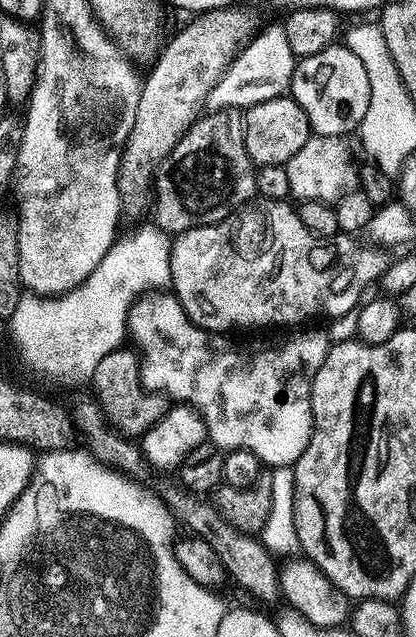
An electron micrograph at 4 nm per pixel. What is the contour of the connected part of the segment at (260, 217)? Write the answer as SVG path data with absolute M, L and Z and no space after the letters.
M264 198L254 199L252 202L248 204L241 205L240 208L237 209L236 212L232 212L230 216L227 218L223 218L218 222L218 224L208 224L207 226L199 226L198 228L192 228L191 230L187 230L186 232L180 233L172 241L171 247L169 249L169 261L171 262L171 274L169 275L169 279L171 281L171 291L174 296L176 296L177 300L183 306L183 310L187 314L187 318L191 321L192 324L198 324L201 328L205 328L209 332L219 332L222 334L232 333L232 328L269 328L272 324L297 324L293 326L301 326L304 320L309 320L312 316L317 316L322 312L323 315L327 316L326 318L336 318L338 316L343 316L347 314L348 311L356 309L358 304L362 301L362 298L366 295L365 287L368 286L369 283L380 281L382 274L384 274L386 268L389 267L391 260L390 257L385 257L383 253L376 252L373 248L364 248L361 244L356 244L354 237L349 234L338 234L332 239L328 240L319 236L313 236L311 234L311 230L307 230L307 226L303 226L303 222L299 222L299 214L297 213L296 207L289 200L266 200Z

